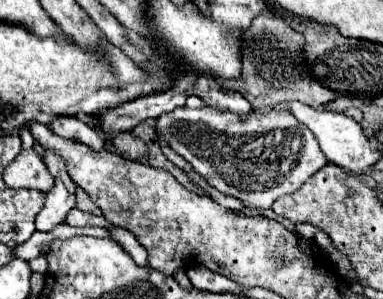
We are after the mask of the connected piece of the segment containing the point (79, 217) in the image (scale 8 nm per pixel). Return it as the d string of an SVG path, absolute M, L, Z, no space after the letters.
M72 209L66 217L66 221L70 225L76 225L76 227L84 227L84 225L96 225L96 223L102 223L102 225L108 225L108 221L104 217L96 217L92 213L84 213L80 209Z

